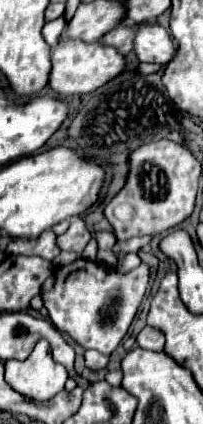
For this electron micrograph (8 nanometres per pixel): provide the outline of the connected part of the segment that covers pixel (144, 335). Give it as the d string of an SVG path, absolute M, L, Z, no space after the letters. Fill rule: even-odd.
M143 327L143 329L141 329L141 333L137 335L137 345L141 345L143 349L163 351L165 337L163 337L161 329L155 329L155 327Z

